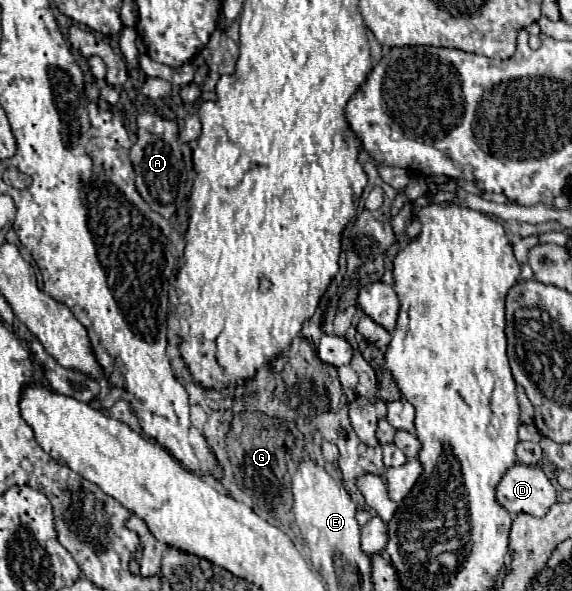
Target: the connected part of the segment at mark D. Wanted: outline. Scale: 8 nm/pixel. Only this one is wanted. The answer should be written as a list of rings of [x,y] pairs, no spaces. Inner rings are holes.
[[[512,466],[496,488],[496,500],[510,514],[526,512],[542,518],[556,502],[556,490],[538,466]]]

